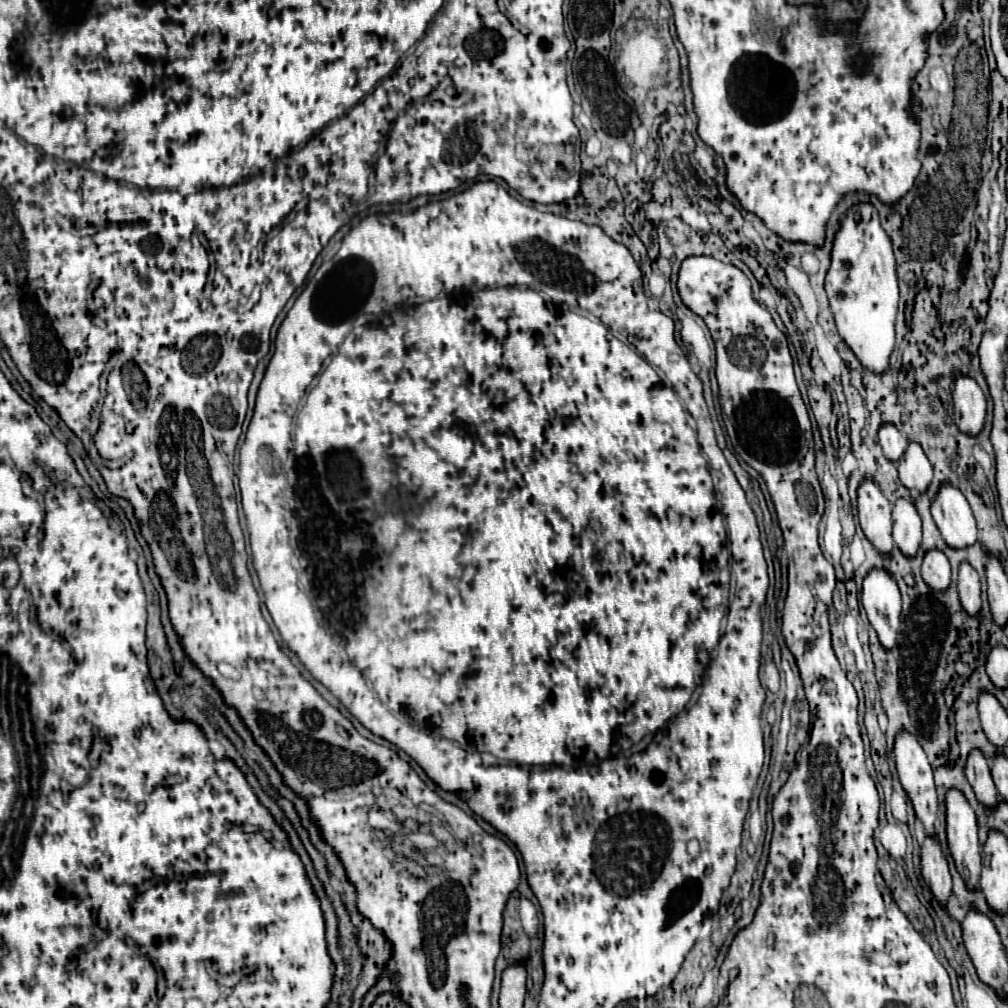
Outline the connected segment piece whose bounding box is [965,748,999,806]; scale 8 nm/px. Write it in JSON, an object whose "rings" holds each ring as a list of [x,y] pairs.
{"rings":[[[979,748],[969,752],[965,776],[967,776],[969,784],[973,786],[977,800],[983,802],[985,806],[995,806],[995,798],[999,798],[999,794],[995,790],[993,778],[991,778],[991,772],[989,772],[987,756]]]}

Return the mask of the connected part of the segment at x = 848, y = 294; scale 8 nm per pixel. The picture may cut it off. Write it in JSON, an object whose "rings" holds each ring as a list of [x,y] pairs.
{"rings":[[[859,202],[843,218],[831,248],[831,266],[825,276],[825,290],[841,338],[873,372],[887,370],[895,344],[895,314],[899,302],[897,264],[889,234],[883,230],[879,212],[871,202]]]}

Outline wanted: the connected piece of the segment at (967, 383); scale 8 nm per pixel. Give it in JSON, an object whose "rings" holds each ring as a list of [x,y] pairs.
{"rings":[[[955,372],[953,404],[955,404],[955,424],[959,426],[959,430],[971,436],[979,434],[985,422],[987,408],[985,392],[973,378],[961,372]]]}

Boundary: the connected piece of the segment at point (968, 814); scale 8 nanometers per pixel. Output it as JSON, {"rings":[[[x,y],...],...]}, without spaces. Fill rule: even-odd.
{"rings":[[[949,788],[945,796],[945,806],[947,806],[947,842],[951,856],[967,886],[975,888],[981,870],[975,812],[959,788]]]}

